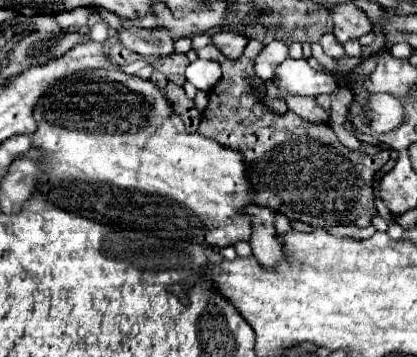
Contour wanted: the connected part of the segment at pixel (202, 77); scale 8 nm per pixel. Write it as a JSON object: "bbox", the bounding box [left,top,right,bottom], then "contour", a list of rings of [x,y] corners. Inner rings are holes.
{"bbox":[185,59,221,91],"contour":[[[197,59],[193,61],[187,71],[185,77],[191,85],[195,85],[197,89],[209,91],[211,85],[215,85],[215,81],[219,81],[221,77],[221,65],[217,61],[205,61],[205,59]]]}

